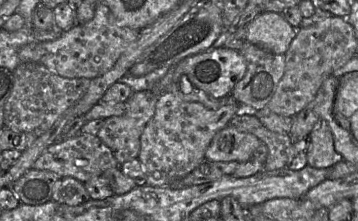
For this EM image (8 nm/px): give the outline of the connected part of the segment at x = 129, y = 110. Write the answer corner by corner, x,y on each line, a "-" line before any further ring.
151,91
133,92
125,102
125,113
104,120
97,136
108,146
119,167
138,158
140,138
147,123
154,116
158,97

